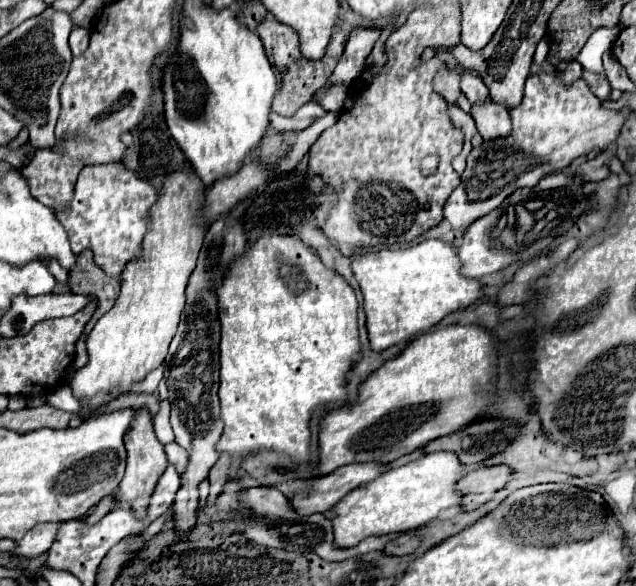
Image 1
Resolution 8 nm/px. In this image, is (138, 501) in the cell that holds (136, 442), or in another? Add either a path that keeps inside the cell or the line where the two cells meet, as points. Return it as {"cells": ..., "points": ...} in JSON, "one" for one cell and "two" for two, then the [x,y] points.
{"cells":"one","points":[[133,479],[142,501]]}

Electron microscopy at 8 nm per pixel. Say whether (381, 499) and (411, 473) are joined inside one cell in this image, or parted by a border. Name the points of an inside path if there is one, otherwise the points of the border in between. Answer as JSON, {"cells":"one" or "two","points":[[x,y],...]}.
{"cells":"one","points":[[397,488]]}

